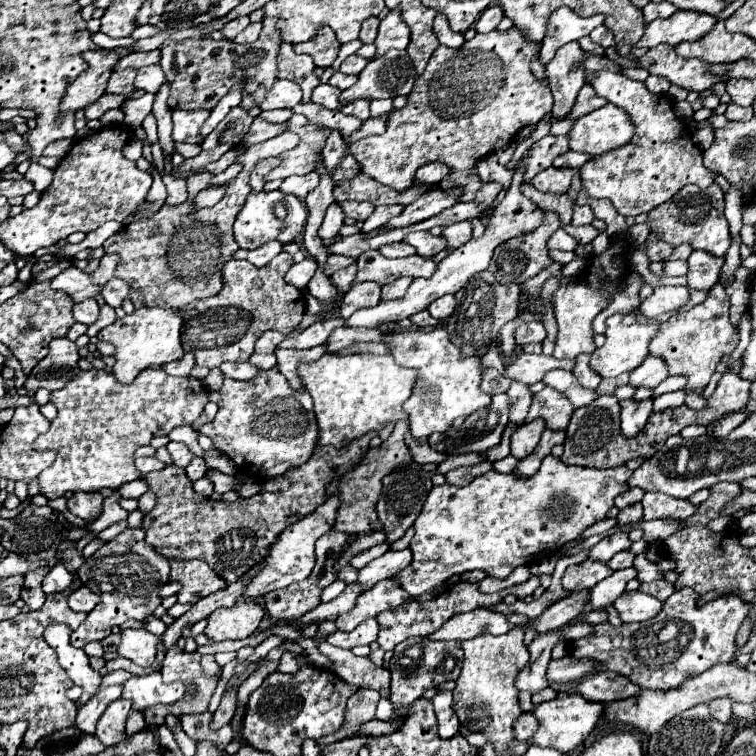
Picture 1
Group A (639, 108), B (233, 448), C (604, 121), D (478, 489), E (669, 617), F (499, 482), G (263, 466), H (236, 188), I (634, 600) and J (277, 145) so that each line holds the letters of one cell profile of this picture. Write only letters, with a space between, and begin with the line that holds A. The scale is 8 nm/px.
A
B G
C
D F
E
H J
I

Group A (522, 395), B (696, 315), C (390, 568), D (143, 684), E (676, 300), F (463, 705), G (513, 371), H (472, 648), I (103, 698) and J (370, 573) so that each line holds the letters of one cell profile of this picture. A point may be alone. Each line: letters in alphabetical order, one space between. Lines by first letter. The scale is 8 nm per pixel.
A
B
C J
D
E
F H
G
I

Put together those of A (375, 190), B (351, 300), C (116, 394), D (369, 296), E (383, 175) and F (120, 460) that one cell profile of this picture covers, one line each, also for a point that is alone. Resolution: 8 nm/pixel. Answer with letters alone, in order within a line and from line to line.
A
B D
C F
E

